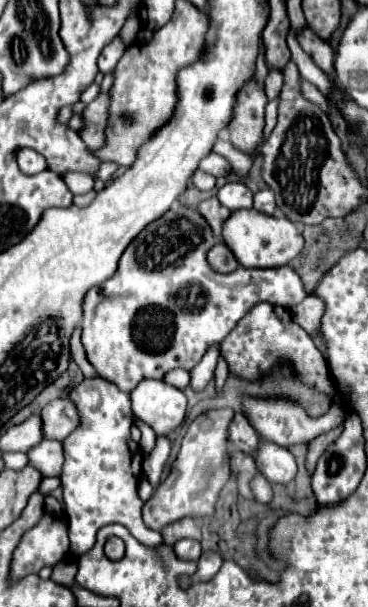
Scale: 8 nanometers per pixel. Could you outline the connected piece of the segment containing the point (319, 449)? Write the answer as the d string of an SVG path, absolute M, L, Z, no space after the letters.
M344 423L339 425L339 429L333 429L330 433L319 435L309 443L307 446L307 459L305 459L305 467L307 467L309 473L315 471L315 469L313 469L315 465L311 465L311 463L317 463L317 459L323 455L323 451L327 449L327 445L331 445L331 441L335 441L343 429Z

